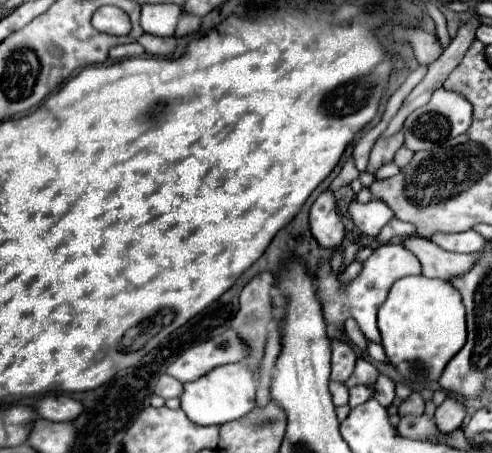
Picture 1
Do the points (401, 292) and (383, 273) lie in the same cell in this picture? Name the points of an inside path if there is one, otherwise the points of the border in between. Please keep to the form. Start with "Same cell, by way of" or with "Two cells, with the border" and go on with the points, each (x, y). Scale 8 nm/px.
Two cells, with the border (381, 343), (380, 331), (377, 325), (379, 307), (385, 302), (396, 280), (406, 276), (422, 274)

